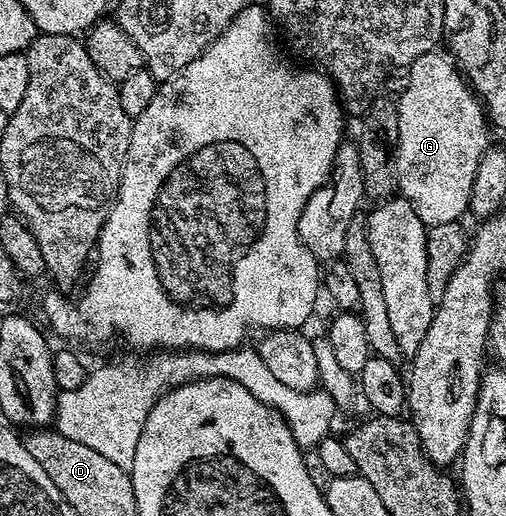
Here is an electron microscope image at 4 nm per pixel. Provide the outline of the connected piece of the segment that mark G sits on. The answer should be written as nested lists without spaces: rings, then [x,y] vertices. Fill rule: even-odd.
[[[437,49],[426,53],[422,57],[418,57],[418,61],[414,61],[412,66],[407,68],[408,84],[405,85],[404,92],[398,95],[396,105],[398,109],[398,145],[395,149],[396,185],[399,194],[407,199],[408,203],[414,209],[414,213],[418,213],[418,217],[424,223],[425,228],[464,219],[464,211],[466,215],[466,212],[469,210],[468,198],[472,196],[472,190],[474,189],[474,173],[478,173],[478,161],[482,161],[482,157],[486,154],[490,146],[490,140],[488,140],[488,127],[490,131],[490,123],[486,118],[486,111],[482,106],[481,100],[474,94],[473,88],[466,82],[465,76],[458,70],[457,64],[447,54],[444,56],[442,51]]]

